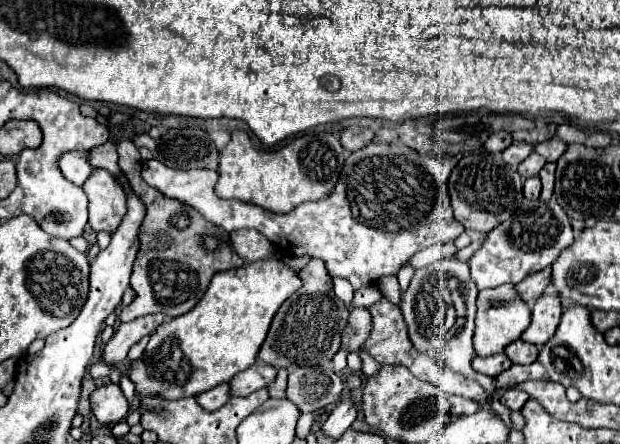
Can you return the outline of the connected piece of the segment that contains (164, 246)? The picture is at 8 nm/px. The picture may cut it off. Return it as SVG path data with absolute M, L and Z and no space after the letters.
M120 140L116 144L116 150L120 156L118 166L122 174L128 178L128 184L146 206L146 216L138 232L140 250L130 278L130 286L134 288L136 298L128 308L122 310L120 322L130 322L152 312L162 312L166 314L166 320L172 320L190 312L202 300L216 272L240 268L244 260L234 252L228 232L206 222L190 206L178 200L170 200L162 196L156 188L146 186L146 182L140 178L142 164L138 158L138 148L132 140Z

